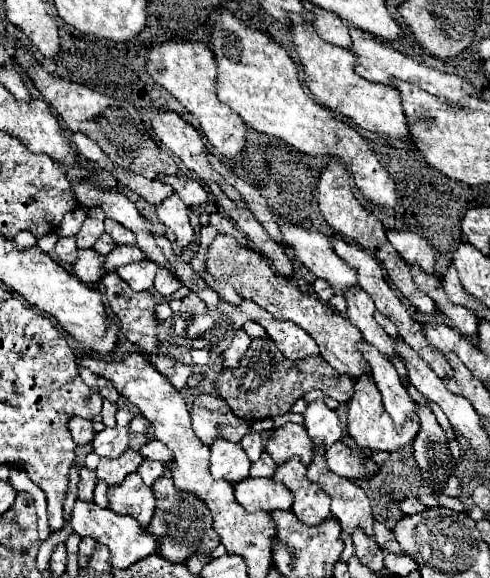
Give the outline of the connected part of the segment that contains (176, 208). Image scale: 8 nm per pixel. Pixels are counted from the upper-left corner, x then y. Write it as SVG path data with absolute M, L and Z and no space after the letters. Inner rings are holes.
M177 192L167 196L159 206L157 206L157 216L159 222L167 228L171 228L177 234L177 244L181 248L189 246L193 242L193 228L187 218L187 206L179 198Z

